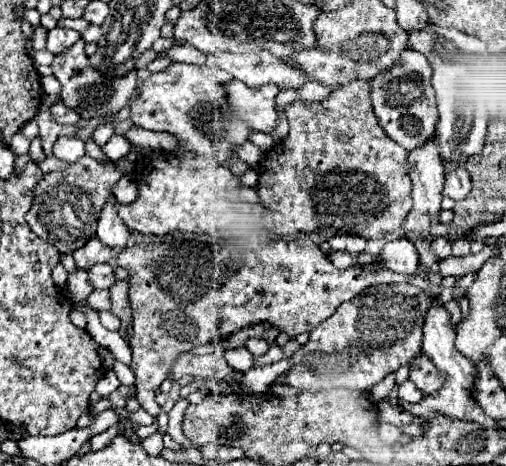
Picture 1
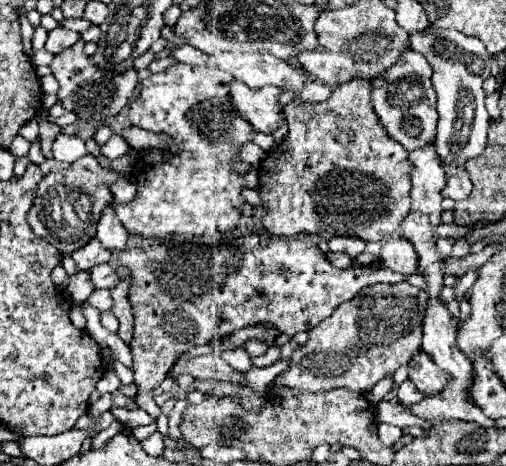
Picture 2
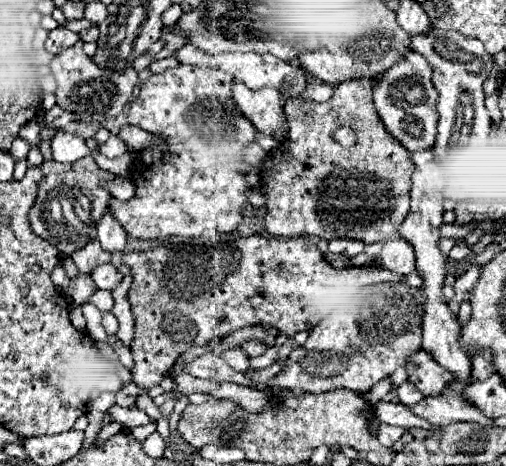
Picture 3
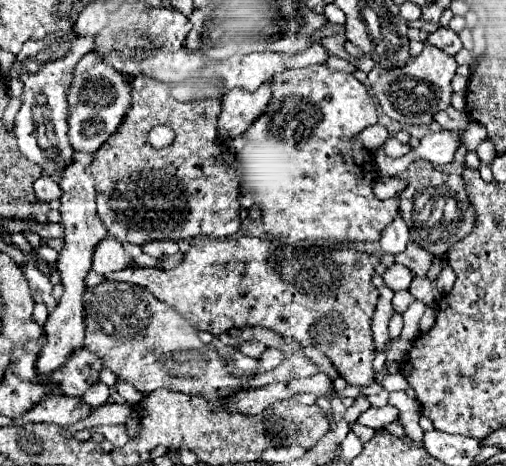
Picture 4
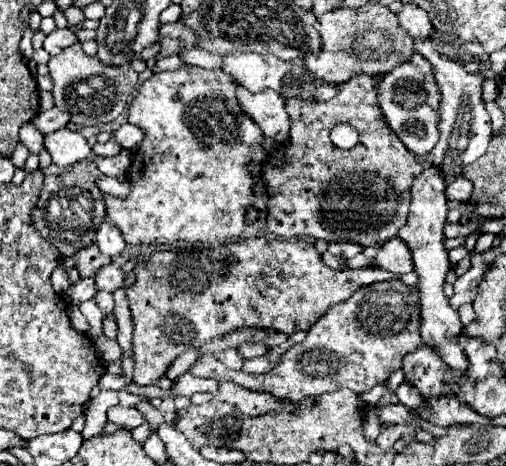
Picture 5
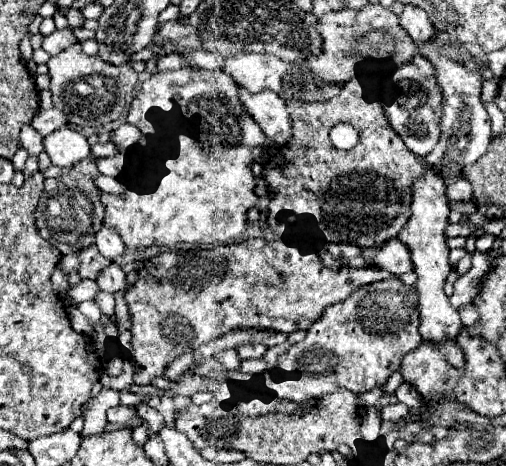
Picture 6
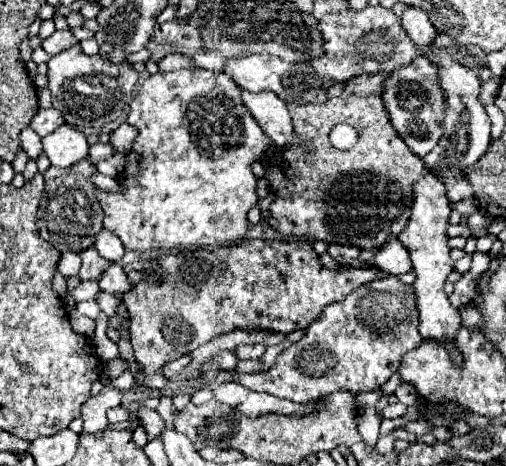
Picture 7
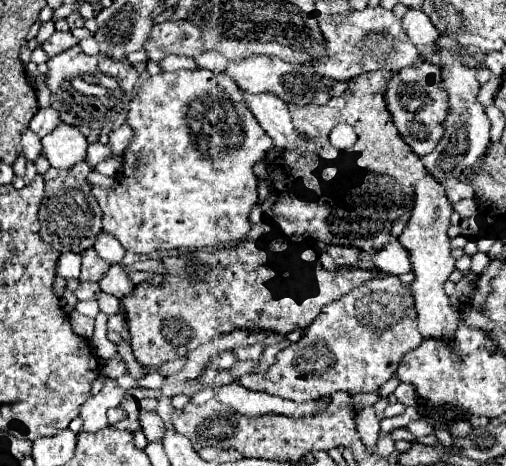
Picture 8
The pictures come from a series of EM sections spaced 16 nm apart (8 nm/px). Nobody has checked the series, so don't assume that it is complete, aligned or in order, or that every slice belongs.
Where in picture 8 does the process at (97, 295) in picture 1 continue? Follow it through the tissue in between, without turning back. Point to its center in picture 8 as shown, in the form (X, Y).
(110, 305)

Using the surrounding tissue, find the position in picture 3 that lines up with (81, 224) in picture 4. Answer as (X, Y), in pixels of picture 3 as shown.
(424, 224)

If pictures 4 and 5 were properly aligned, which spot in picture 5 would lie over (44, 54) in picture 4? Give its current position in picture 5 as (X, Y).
(461, 54)

